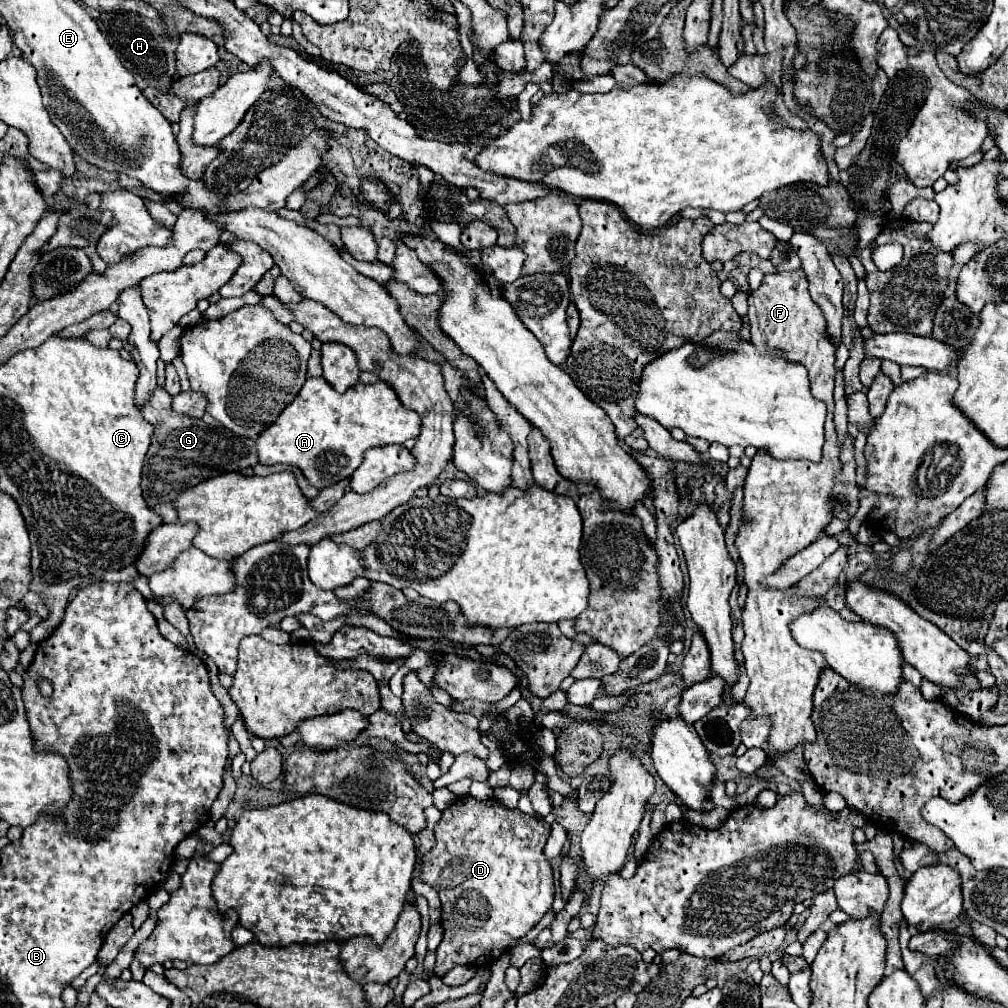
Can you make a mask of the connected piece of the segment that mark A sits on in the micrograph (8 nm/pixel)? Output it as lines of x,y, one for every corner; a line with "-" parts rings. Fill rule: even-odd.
324,377
306,379
296,399
284,409
280,419
272,423
256,439
258,461
262,465
286,463
298,467
308,483
318,491
348,479
362,463
362,455
370,447
404,443
420,435
420,415
404,409
390,385
378,381
374,385
356,383
346,393
334,391

